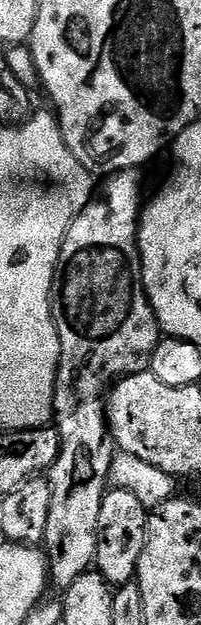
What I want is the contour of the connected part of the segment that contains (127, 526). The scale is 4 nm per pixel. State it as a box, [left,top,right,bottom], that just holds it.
[94,487,149,586]

